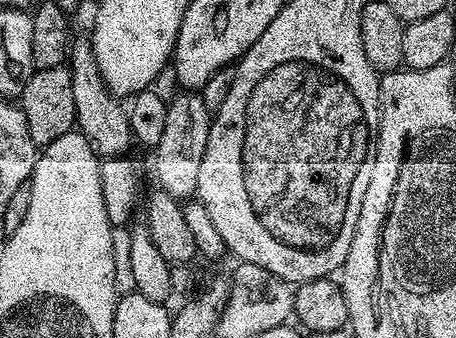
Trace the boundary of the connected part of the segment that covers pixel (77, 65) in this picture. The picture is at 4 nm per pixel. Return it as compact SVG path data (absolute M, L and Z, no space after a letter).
M75 42L68 56L68 66L70 68L70 76L72 77L72 97L76 97L76 113L78 121L77 130L80 132L81 138L90 142L91 149L99 155L99 157L122 157L127 154L126 150L132 146L132 136L130 131L130 116L125 106L121 107L119 100L106 88L106 82L100 77L98 72L98 62L94 60L94 54L90 51L89 42Z

